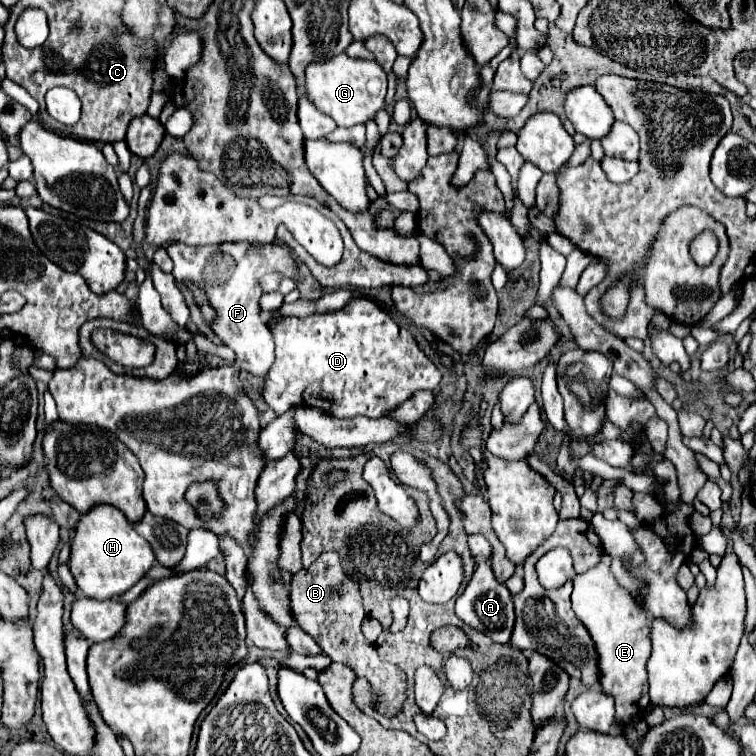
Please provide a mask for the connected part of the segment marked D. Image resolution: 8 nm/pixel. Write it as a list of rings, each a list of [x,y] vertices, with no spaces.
[[[354,296],[350,304],[338,312],[310,314],[306,318],[278,318],[272,324],[272,336],[276,342],[276,362],[266,378],[264,400],[276,414],[284,414],[292,406],[314,406],[328,416],[334,414],[336,418],[380,418],[414,396],[414,392],[438,388],[442,380],[442,372],[420,350],[414,334],[396,324],[386,310],[365,296]]]

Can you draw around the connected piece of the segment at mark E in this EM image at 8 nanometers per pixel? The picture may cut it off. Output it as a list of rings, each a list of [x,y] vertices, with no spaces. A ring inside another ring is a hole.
[[[604,550],[600,562],[594,568],[574,578],[572,610],[596,642],[602,672],[600,686],[608,696],[616,700],[616,720],[620,724],[626,724],[634,716],[642,714],[640,696],[648,694],[646,662],[652,652],[652,618],[638,606],[636,596],[618,584],[610,570],[610,562],[612,556]]]

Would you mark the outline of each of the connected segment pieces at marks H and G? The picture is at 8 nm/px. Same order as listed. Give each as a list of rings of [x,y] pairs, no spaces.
[[[98,504],[90,512],[80,516],[72,540],[70,570],[76,586],[84,596],[94,600],[118,598],[148,574],[154,560],[156,558],[150,544],[134,530],[134,526],[118,508]]]
[[[346,54],[328,58],[326,62],[314,62],[306,68],[306,92],[304,92],[324,114],[332,116],[338,126],[350,128],[354,124],[366,124],[374,120],[376,112],[386,108],[386,72],[376,60],[356,60]]]

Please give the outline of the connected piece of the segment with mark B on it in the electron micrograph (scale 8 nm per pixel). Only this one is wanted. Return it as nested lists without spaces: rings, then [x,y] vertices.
[[[324,552],[312,564],[312,568],[294,574],[290,602],[296,624],[318,642],[326,656],[330,656],[334,662],[348,664],[356,672],[356,676],[366,678],[372,684],[374,692],[384,694],[382,702],[376,706],[378,712],[382,716],[398,714],[406,700],[406,676],[394,664],[380,660],[376,648],[364,638],[360,630],[360,624],[366,616],[362,608],[362,596],[356,580],[352,580],[352,576],[342,568],[342,560],[336,552]]]

